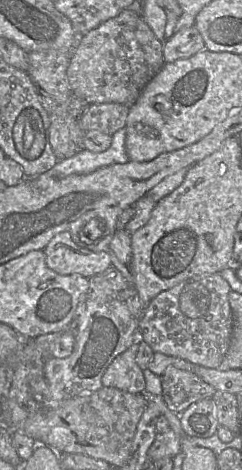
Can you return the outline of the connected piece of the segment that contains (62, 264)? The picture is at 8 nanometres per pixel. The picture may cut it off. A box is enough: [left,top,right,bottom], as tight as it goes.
[43,231,112,278]

